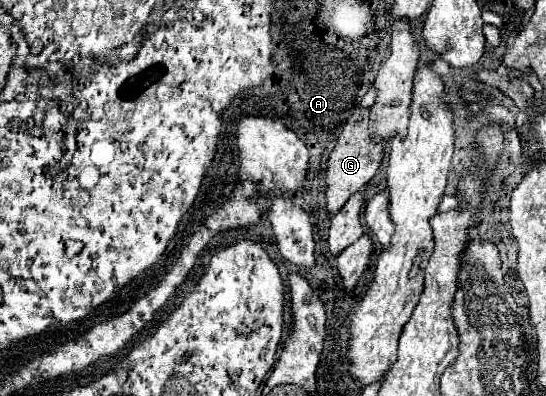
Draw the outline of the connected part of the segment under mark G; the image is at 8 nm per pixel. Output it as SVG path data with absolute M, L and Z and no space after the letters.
M362 108L354 110L354 114L348 118L348 122L344 124L344 128L338 136L334 150L328 156L328 162L326 162L326 210L332 216L348 202L348 198L354 192L362 190L372 180L376 170L380 168L382 146L374 144L370 138L368 114L370 114L370 110L362 110Z

